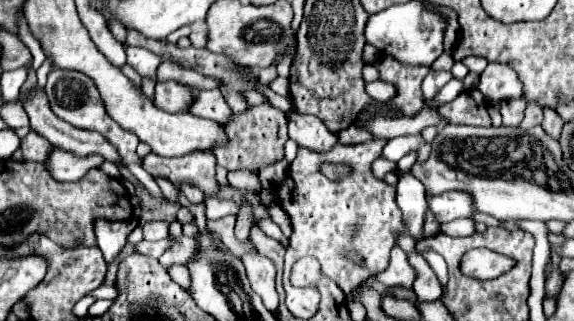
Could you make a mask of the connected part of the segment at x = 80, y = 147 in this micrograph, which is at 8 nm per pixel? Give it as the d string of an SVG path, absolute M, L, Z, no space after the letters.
M34 90L30 100L24 102L24 110L30 118L30 128L42 134L50 144L70 150L78 156L102 154L108 162L114 162L118 166L122 164L114 146L110 146L110 142L106 142L106 138L102 138L98 132L74 128L68 122L62 122L58 116L54 116L48 106L48 98L42 90Z

